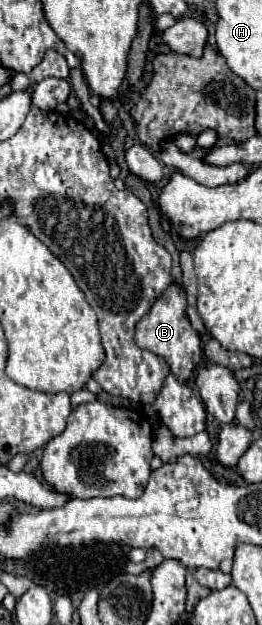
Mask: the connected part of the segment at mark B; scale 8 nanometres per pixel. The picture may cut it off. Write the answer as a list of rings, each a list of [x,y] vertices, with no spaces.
[[[169,285],[165,289],[165,293],[153,303],[153,307],[149,309],[149,313],[137,323],[137,333],[135,333],[135,343],[141,349],[147,349],[155,355],[159,355],[161,359],[165,359],[165,363],[171,367],[171,373],[177,377],[177,381],[187,383],[187,379],[193,375],[195,367],[201,363],[203,353],[201,353],[201,339],[197,335],[197,331],[191,327],[191,323],[185,319],[185,291]]]

